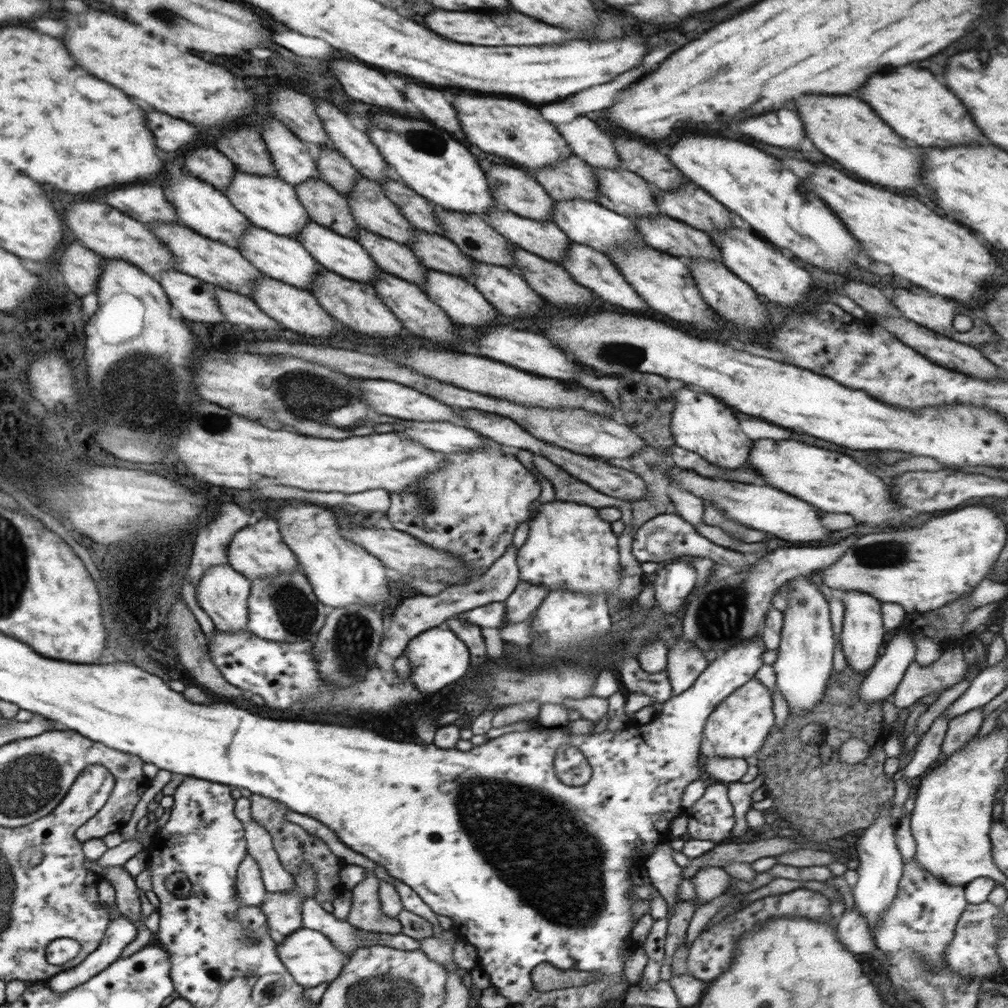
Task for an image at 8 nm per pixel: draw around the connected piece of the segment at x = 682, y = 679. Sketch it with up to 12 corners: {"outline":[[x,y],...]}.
{"outline":[[679,639],[667,651],[672,696],[706,670],[705,654]]}

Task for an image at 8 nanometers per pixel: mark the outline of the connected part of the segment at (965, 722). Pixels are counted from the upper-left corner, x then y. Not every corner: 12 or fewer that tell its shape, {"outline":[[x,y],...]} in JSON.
{"outline":[[983,707],[949,720],[944,756],[964,748],[978,734]]}

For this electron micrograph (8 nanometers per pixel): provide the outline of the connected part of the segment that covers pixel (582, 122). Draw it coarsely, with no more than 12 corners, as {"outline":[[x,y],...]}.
{"outline":[[590,118],[556,126],[591,167],[624,169],[612,140]]}

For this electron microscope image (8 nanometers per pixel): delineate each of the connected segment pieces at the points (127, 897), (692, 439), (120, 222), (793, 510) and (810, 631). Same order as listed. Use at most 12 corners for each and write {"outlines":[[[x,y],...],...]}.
{"outlines":[[[105,867],[107,884],[115,889],[116,908],[137,928],[140,890],[124,867]],[[674,392],[675,444],[719,468],[752,440],[714,396]],[[76,202],[74,240],[154,278],[177,260],[147,224],[100,202]],[[676,466],[671,482],[754,530],[824,540],[818,510],[770,486],[710,480]],[[791,580],[776,686],[790,713],[816,708],[833,671],[828,601]]]}

